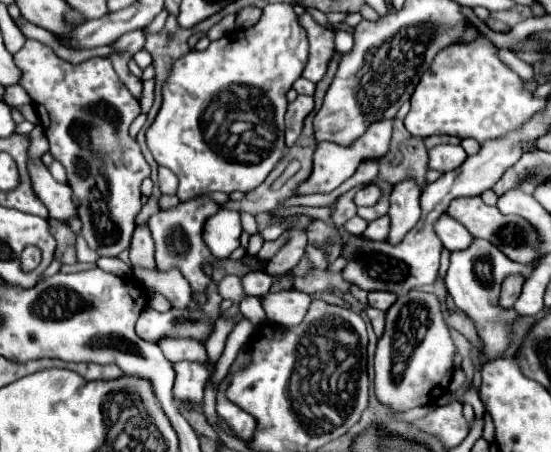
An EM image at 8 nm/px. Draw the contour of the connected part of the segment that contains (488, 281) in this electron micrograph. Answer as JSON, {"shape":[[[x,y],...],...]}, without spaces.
{"shape":[[[473,239],[473,247],[467,247],[465,251],[451,251],[451,265],[445,275],[445,285],[449,289],[449,295],[453,297],[457,309],[467,313],[477,325],[477,331],[485,343],[485,359],[493,361],[497,359],[505,347],[511,341],[509,335],[509,321],[517,319],[519,315],[513,311],[505,311],[499,307],[499,289],[505,277],[523,273],[521,263],[513,263],[503,251],[493,247],[487,239]]]}

